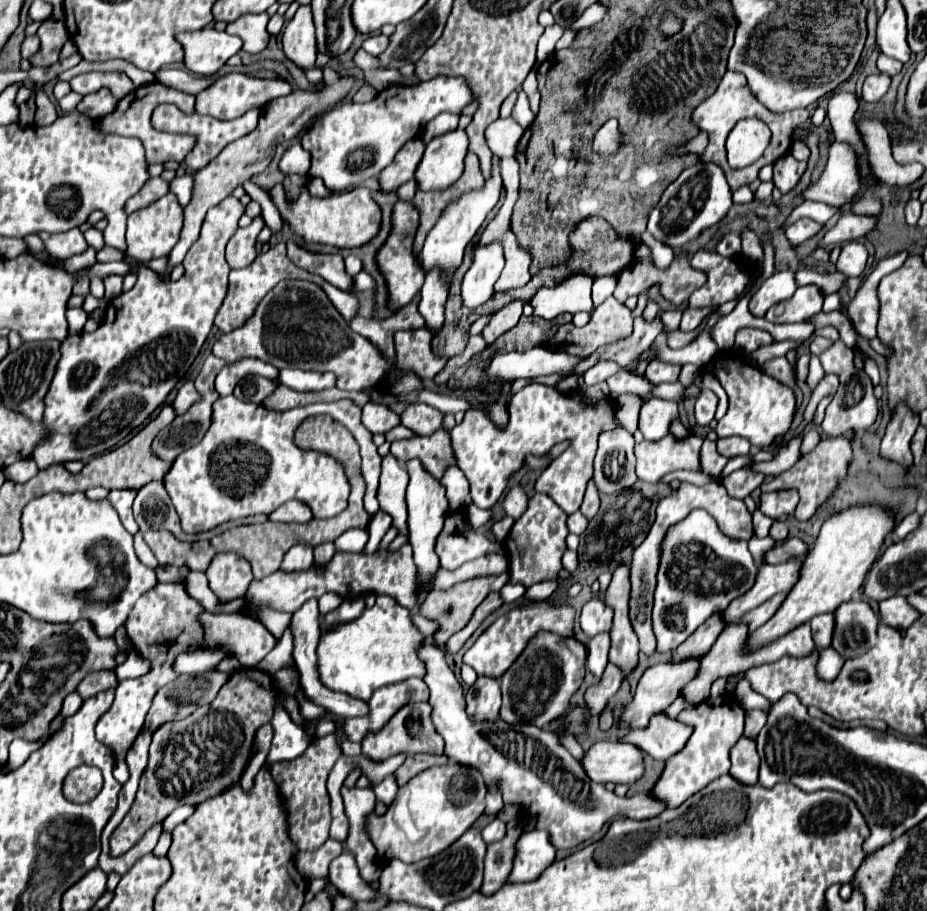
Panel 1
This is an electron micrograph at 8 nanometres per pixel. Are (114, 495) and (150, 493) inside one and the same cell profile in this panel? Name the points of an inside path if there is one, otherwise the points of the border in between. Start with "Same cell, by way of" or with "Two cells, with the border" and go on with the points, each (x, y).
Two cells, with the border (138, 491), (137, 497), (135, 498), (134, 504), (132, 505), (132, 511), (134, 512), (134, 517), (138, 524)

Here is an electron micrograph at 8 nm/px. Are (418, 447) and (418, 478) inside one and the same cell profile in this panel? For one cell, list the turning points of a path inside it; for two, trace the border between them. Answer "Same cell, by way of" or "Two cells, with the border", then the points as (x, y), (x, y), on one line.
Two cells, with the border (404, 465), (405, 462), (412, 459), (420, 460), (425, 472), (429, 472), (431, 476), (439, 479)

